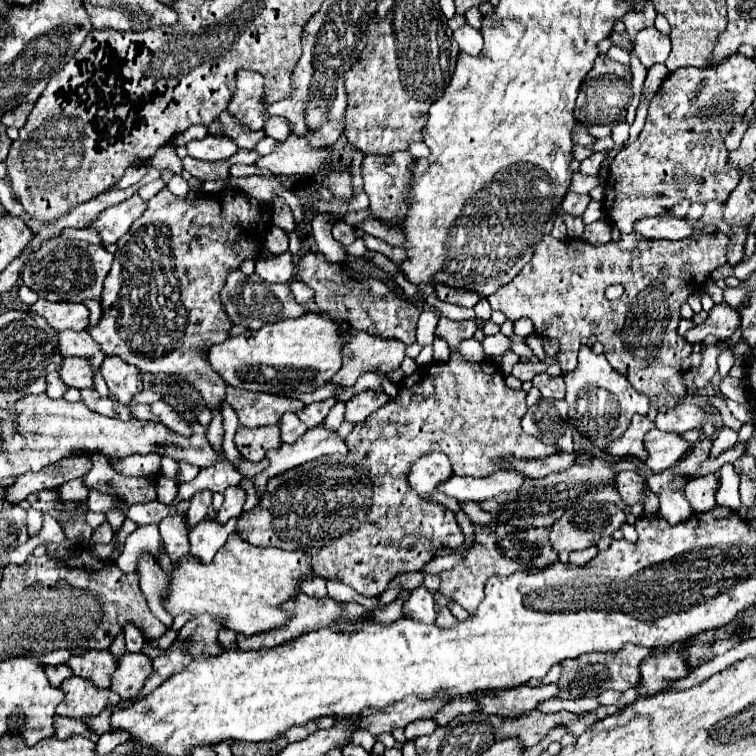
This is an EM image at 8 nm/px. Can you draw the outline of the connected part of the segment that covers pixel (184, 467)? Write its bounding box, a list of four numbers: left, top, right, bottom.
[177,462,200,485]

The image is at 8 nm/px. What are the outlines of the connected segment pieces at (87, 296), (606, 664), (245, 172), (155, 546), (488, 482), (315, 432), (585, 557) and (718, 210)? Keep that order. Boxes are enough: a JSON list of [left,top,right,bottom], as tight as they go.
[[21,236,113,302],[559,646,655,698],[229,166,271,178],[115,524,161,572],[439,470,527,502],[251,424,347,494],[569,546,597,566],[701,200,731,234]]

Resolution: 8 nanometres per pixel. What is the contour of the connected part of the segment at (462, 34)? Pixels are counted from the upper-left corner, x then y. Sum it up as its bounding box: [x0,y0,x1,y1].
[453,24,483,56]

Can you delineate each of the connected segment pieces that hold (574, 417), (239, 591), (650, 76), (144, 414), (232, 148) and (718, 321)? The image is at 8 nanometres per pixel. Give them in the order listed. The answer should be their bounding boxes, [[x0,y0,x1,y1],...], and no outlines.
[[565,346,649,450],[165,534,313,634],[643,64,669,99],[127,400,160,423],[187,136,237,162],[685,302,741,344]]

